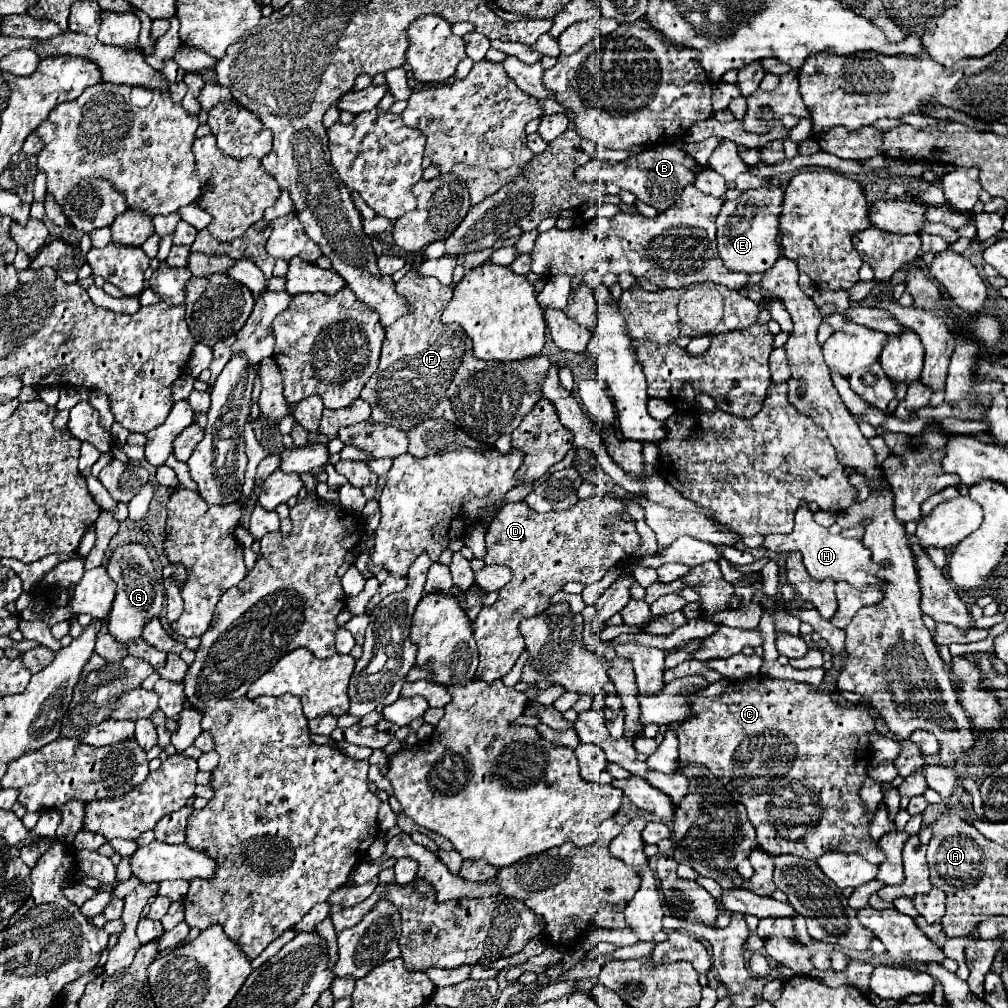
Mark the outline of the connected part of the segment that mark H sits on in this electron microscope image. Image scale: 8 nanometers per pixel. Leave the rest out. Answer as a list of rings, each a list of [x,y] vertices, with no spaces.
[[[808,502],[800,504],[796,510],[796,524],[794,530],[790,534],[776,534],[776,536],[766,536],[764,538],[764,548],[770,552],[792,552],[792,550],[800,550],[802,552],[802,560],[806,570],[810,572],[812,578],[816,580],[824,580],[824,578],[832,578],[836,582],[844,580],[856,588],[864,588],[864,586],[882,586],[882,582],[876,578],[880,564],[870,560],[870,552],[868,548],[864,548],[862,540],[856,538],[844,538],[844,536],[834,536],[828,532],[828,528],[820,526],[814,522],[812,518],[812,510],[808,506]]]

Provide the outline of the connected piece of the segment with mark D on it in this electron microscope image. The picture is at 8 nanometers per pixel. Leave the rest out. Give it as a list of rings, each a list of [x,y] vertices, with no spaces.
[[[598,490],[594,496],[578,500],[572,508],[562,512],[540,514],[522,500],[506,504],[492,518],[486,532],[488,554],[484,564],[508,566],[512,570],[512,582],[500,590],[492,606],[480,610],[472,624],[480,652],[478,680],[494,682],[514,668],[518,656],[524,652],[524,638],[518,632],[520,620],[546,610],[550,598],[560,592],[564,584],[594,584],[602,580],[612,566],[624,566],[634,560],[640,536],[634,524],[618,516],[622,508],[622,500],[612,492]]]

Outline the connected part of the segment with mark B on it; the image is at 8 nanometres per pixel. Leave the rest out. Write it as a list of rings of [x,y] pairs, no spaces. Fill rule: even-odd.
[[[660,144],[656,148],[644,150],[636,156],[630,156],[624,162],[604,162],[598,158],[592,158],[584,166],[576,168],[576,180],[578,182],[614,182],[624,190],[630,190],[638,200],[644,200],[646,204],[654,206],[658,212],[664,208],[670,208],[674,200],[680,196],[684,186],[696,180],[696,172],[700,172],[702,166],[698,166],[686,152],[682,152],[676,146]]]

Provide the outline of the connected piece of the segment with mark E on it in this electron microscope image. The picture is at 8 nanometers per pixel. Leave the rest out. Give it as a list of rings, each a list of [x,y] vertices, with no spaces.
[[[772,178],[768,188],[754,188],[740,192],[736,200],[726,200],[716,220],[718,226],[718,252],[724,266],[736,272],[766,272],[780,258],[780,208],[784,200],[782,182]]]

